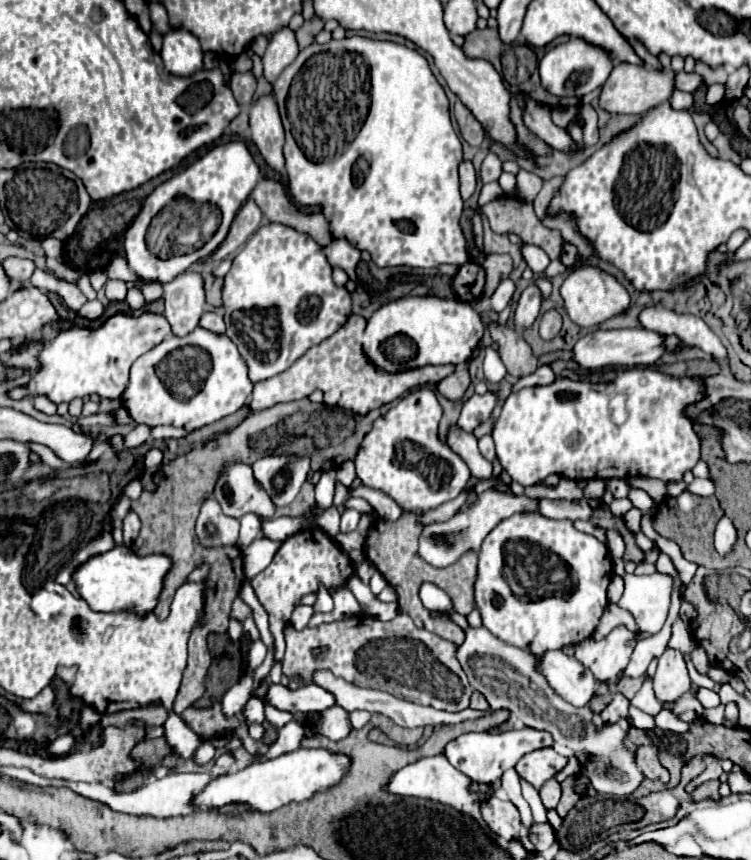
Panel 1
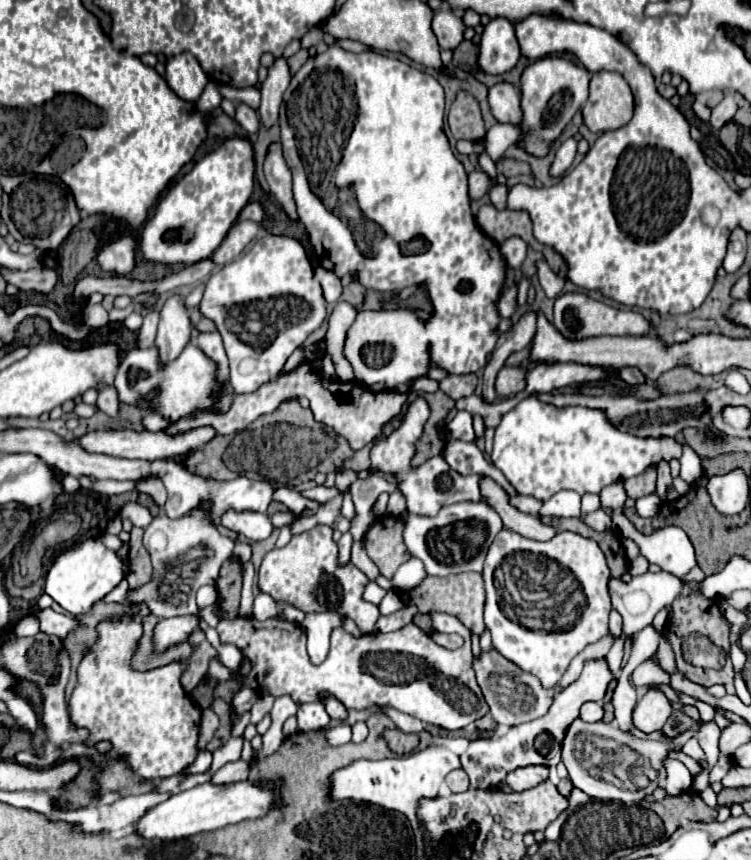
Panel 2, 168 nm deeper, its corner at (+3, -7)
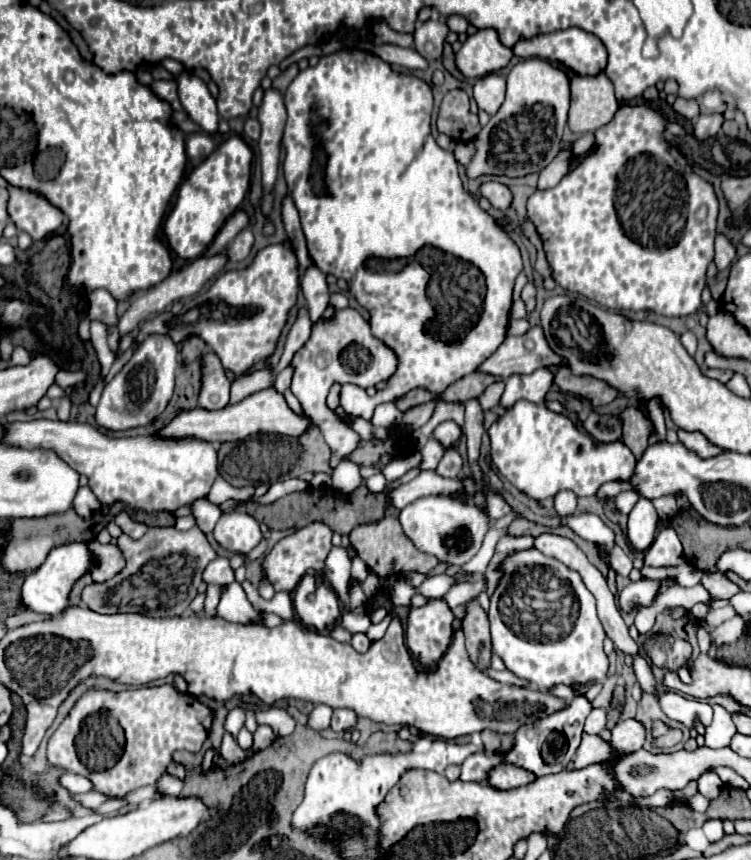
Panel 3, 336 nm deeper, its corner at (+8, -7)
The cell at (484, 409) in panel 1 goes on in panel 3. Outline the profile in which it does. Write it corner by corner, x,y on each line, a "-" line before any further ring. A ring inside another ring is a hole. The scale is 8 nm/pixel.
442,422
442,424
438,424
436,426
436,430
432,432
432,436
434,436
434,440
438,440
444,448
452,448
454,446
454,442
460,438
460,426
456,424
456,422

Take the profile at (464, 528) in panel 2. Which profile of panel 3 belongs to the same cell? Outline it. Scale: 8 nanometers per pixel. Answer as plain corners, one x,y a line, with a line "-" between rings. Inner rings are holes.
426,496
402,508
400,524
404,532
410,536
410,540
416,544
416,548
420,548
426,554
434,554
440,562
460,566
480,550
490,520
486,518
484,512
480,512
472,504
466,506
460,500
452,500
444,496

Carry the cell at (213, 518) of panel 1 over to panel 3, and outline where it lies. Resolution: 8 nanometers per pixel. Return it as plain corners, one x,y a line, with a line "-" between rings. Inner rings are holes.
194,526
190,530
148,528
140,540
122,534
118,548
124,554
126,566
106,582
92,582
82,590
82,602
98,614
146,614
152,618
182,616
202,584
202,572
216,558
214,548
204,532

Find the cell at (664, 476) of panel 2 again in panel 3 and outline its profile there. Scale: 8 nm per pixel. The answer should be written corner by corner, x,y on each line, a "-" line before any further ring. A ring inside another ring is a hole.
538,368
532,374
518,374
506,380
506,390
500,398
500,406
510,410
518,400
528,400
534,404
544,402
546,392
550,390
554,374
546,368

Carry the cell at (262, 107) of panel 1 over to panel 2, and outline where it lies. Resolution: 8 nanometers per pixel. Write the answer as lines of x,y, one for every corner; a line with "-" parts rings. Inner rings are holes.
279,142
269,144
269,150
267,150
267,156
263,162
263,174
269,184
269,192
275,196
277,202
281,202
285,212
293,220
297,220
295,202
293,202
293,194
291,194
291,172
283,160
283,152
281,152

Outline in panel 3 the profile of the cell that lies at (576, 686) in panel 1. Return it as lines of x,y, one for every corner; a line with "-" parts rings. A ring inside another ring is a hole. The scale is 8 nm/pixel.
596,708
590,712
590,716
586,718
586,734
600,734
606,728
606,710
604,708

